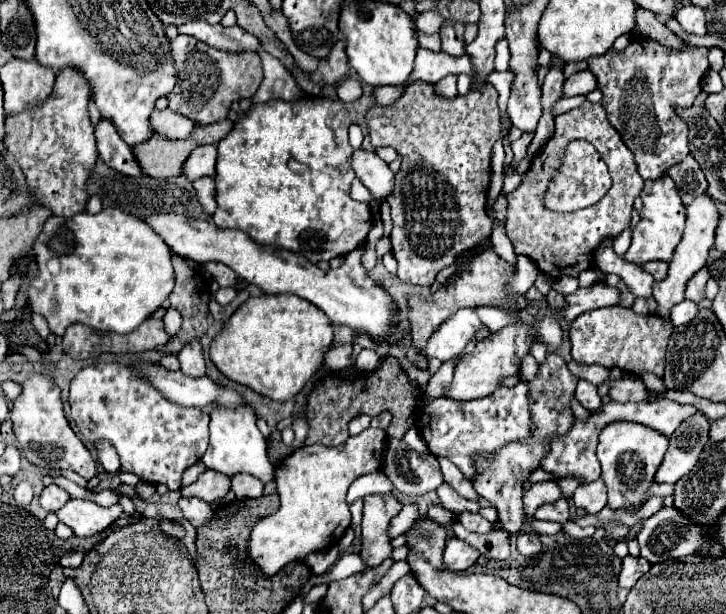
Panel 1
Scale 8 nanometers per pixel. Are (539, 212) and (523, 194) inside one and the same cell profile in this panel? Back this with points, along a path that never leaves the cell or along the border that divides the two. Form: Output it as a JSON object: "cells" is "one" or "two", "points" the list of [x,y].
{"cells":"one","points":[[533,201]]}

